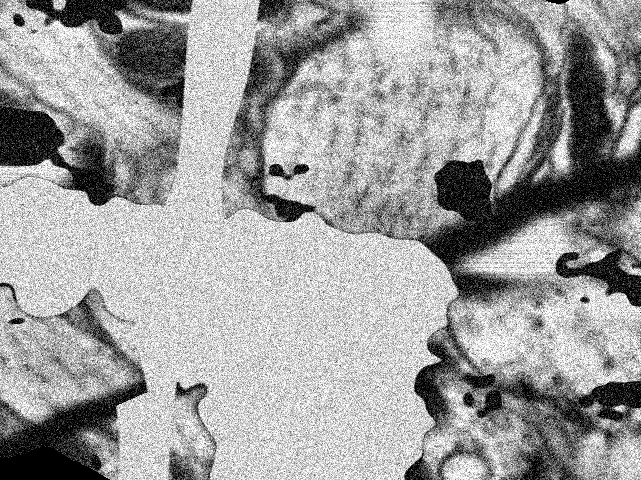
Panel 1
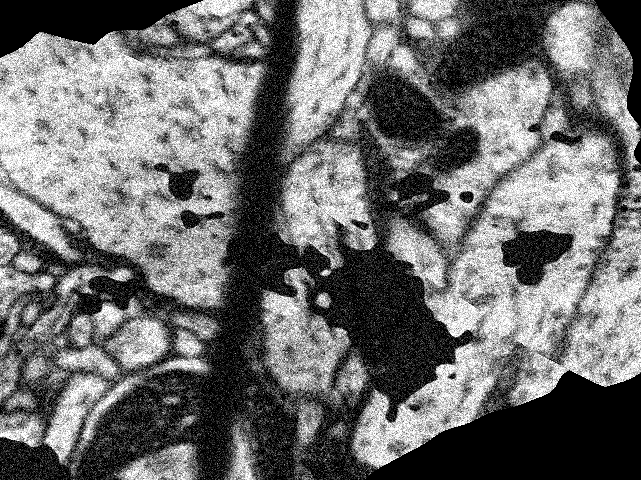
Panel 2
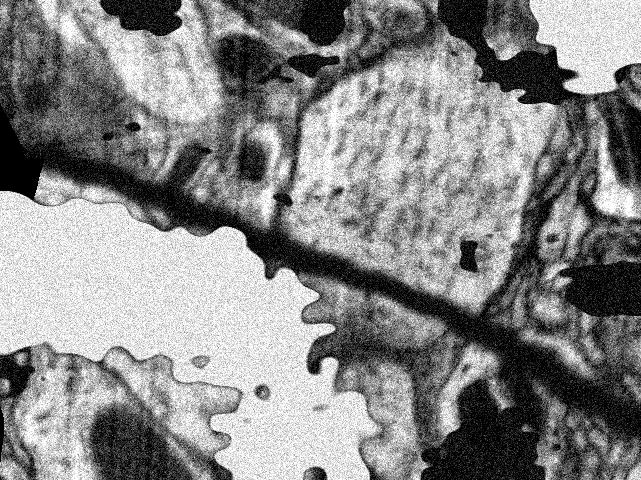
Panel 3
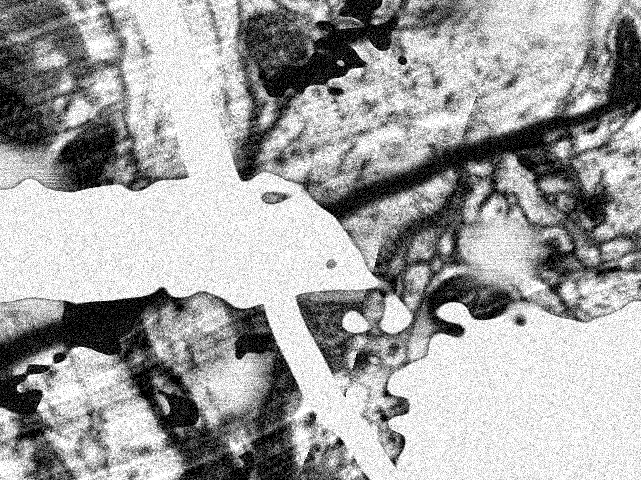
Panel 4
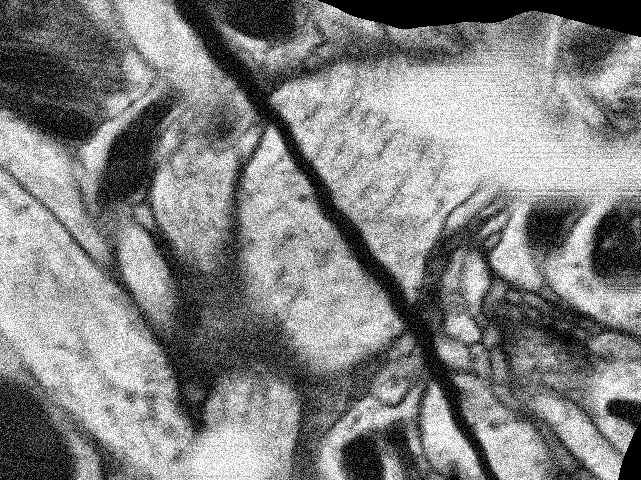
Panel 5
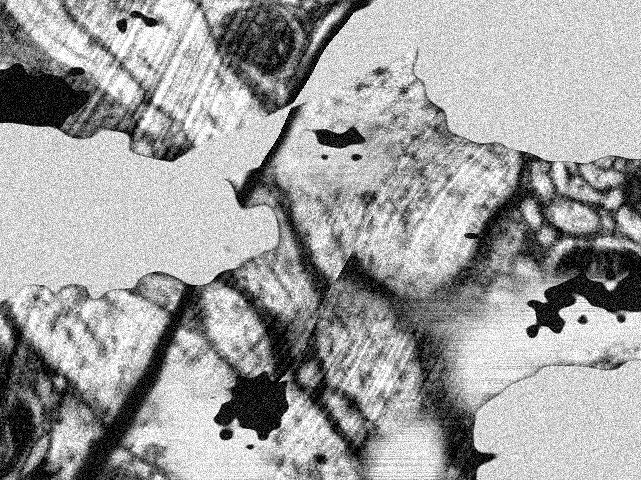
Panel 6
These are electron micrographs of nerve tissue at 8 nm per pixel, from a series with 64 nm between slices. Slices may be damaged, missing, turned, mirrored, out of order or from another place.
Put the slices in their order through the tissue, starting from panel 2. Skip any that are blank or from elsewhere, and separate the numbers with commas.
2, 4, 6, 1, 5, 3

